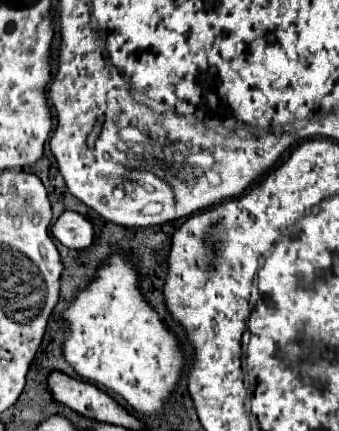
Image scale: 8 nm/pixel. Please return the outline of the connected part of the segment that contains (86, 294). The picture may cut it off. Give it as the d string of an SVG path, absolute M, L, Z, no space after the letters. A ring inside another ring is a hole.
M114 253L106 265L102 265L96 273L96 279L78 291L76 299L64 313L70 331L64 343L64 357L66 361L84 377L92 379L94 383L116 391L122 395L136 411L146 415L158 415L166 407L170 393L174 391L180 371L186 365L186 355L178 339L166 331L158 313L144 301L140 291L140 277L130 261L124 261L122 253Z

